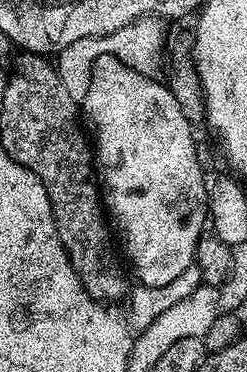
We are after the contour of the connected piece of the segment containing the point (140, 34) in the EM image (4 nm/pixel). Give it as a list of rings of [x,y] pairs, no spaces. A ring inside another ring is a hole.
[[[159,19],[134,21],[132,25],[128,25],[125,29],[118,29],[115,33],[110,33],[104,37],[77,39],[77,43],[65,47],[61,54],[61,60],[63,60],[61,72],[63,82],[65,83],[65,91],[69,91],[77,103],[82,103],[85,99],[85,91],[87,90],[89,71],[93,67],[93,63],[97,59],[101,59],[103,53],[112,53],[117,59],[126,61],[129,67],[141,71],[141,75],[158,78],[160,76],[159,52],[162,54],[165,49],[163,25],[164,22]]]

